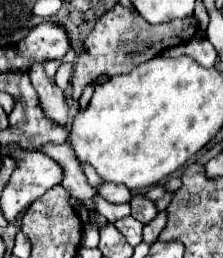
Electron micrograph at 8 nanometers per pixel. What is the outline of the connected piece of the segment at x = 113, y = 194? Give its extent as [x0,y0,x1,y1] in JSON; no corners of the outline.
[99,183,131,203]

